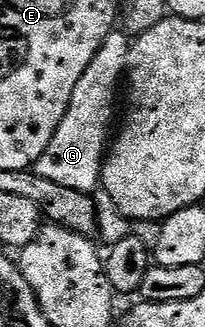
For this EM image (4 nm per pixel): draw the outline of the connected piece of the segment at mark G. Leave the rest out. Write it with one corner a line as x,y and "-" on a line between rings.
115,29
102,42
96,57
92,57
92,65
84,69
84,77
80,77
80,82
76,84
72,101
68,101
64,121
60,121
52,141
48,141
48,149
44,149
41,157
34,162
34,174
44,177
44,181
87,193
101,184
102,164
112,139
110,126
114,123
114,98
118,95
118,82
121,79
123,82
128,71
131,46
131,36
125,30

